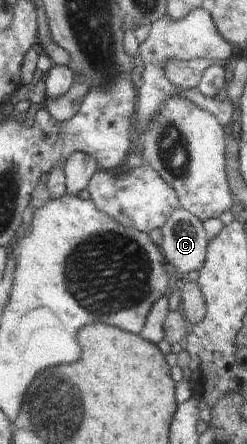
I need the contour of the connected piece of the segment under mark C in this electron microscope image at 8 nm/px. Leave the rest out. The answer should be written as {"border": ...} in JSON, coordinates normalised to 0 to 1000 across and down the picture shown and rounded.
{"border":[[[741,468],[700,477],[656,507],[672,586],[721,628],[761,615],[810,610],[834,586],[834,565],[854,538],[834,527],[822,500]]]}

